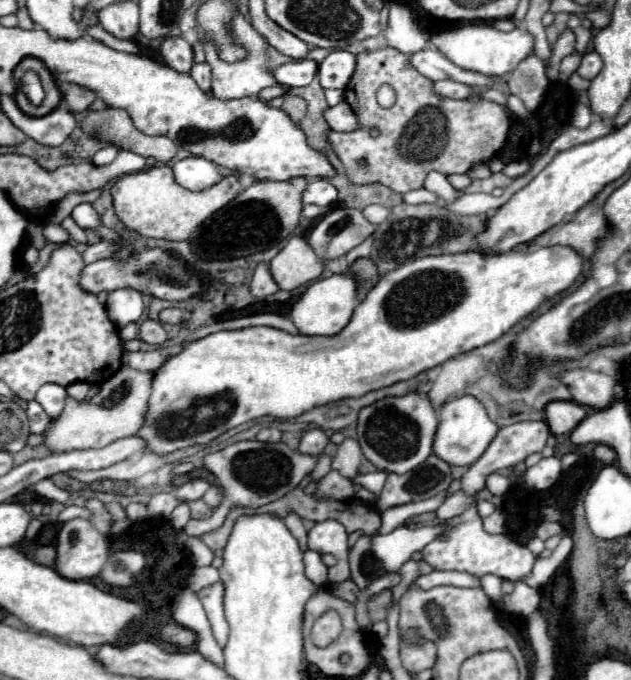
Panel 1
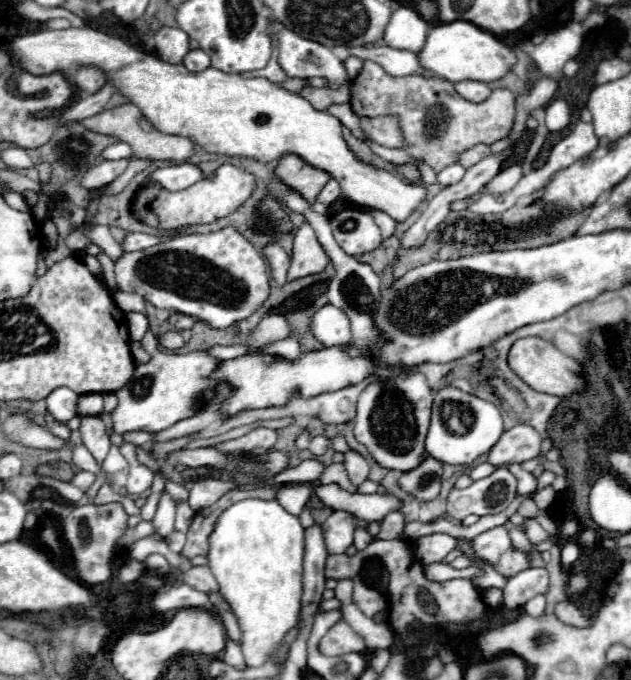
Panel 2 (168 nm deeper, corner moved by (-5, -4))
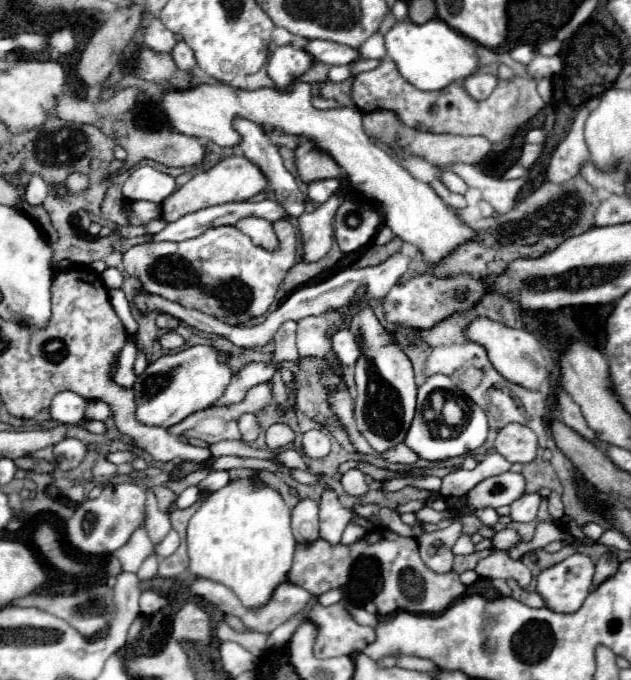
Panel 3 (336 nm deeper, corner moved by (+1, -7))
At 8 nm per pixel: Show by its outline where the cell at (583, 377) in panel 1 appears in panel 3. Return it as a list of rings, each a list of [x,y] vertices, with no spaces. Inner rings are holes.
[[[480,318],[480,320],[474,320],[468,330],[466,330],[466,336],[478,344],[482,344],[488,352],[488,358],[490,362],[494,364],[494,368],[512,384],[518,384],[518,386],[524,386],[528,390],[540,390],[542,382],[546,380],[548,376],[548,362],[546,362],[546,356],[544,356],[544,348],[542,348],[542,342],[528,330],[516,330],[516,328],[506,328],[498,322],[492,322],[488,318]]]

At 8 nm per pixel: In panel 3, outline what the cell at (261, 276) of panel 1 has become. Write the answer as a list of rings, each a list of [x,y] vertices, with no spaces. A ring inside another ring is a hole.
[[[244,218],[236,224],[236,228],[240,232],[244,232],[246,236],[252,238],[252,242],[264,250],[276,250],[278,248],[278,238],[276,232],[272,228],[272,222],[268,220],[260,220],[260,218]]]

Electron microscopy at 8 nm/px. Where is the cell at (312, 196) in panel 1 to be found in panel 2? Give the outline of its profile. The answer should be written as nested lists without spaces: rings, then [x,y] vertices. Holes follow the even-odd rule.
[[[330,179],[330,181],[324,185],[324,189],[320,191],[318,201],[324,203],[324,205],[330,205],[330,203],[334,203],[340,195],[342,195],[342,193],[340,193],[340,185],[338,185],[338,181],[336,181],[336,179]]]

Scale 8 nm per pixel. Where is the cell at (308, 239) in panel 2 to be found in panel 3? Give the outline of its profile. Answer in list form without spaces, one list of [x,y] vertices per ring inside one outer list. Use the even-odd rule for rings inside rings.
[[[338,192],[316,208],[310,214],[302,214],[298,218],[298,228],[302,234],[302,260],[304,262],[318,262],[326,256],[326,252],[332,246],[332,216],[336,214],[336,208],[344,202],[344,196]]]

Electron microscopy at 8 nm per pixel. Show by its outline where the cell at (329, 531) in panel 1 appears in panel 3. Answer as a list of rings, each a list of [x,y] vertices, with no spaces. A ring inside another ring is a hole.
[[[326,486],[326,492],[320,498],[320,538],[330,544],[340,544],[342,532],[348,526],[350,516],[352,510],[344,508],[338,502],[334,490]]]

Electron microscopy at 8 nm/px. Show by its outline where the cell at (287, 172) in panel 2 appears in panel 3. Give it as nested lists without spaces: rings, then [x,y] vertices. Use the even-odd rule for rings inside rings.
[[[302,140],[296,146],[294,162],[296,162],[296,170],[298,170],[304,184],[312,184],[318,180],[328,180],[328,178],[340,176],[338,164],[330,156],[318,152],[314,148],[314,144],[308,140]]]

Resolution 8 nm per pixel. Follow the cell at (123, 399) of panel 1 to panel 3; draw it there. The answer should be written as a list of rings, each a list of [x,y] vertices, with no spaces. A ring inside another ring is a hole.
[[[190,346],[180,352],[160,356],[136,378],[132,390],[136,396],[136,420],[146,426],[170,428],[194,412],[210,408],[226,390],[232,370],[212,346]],[[152,378],[152,394],[150,394]]]

